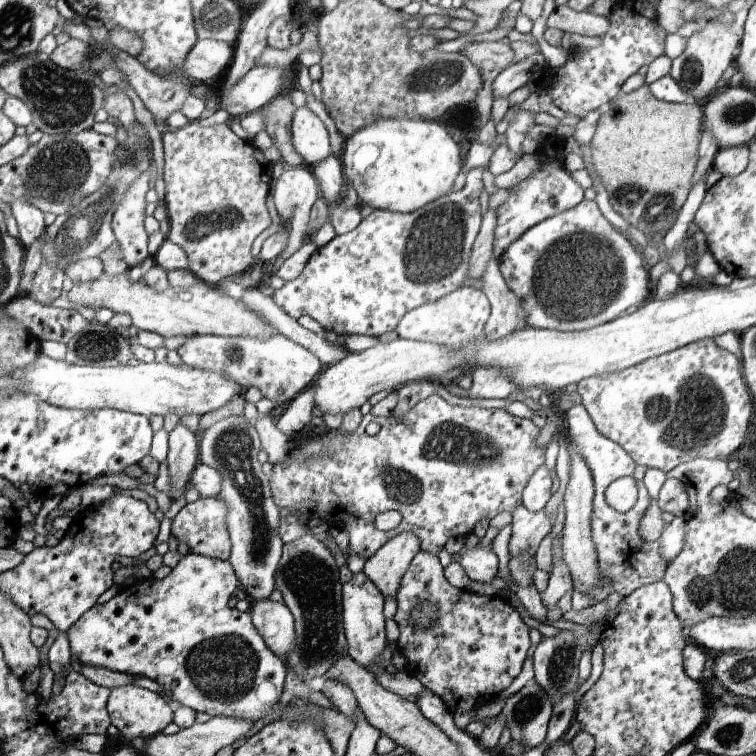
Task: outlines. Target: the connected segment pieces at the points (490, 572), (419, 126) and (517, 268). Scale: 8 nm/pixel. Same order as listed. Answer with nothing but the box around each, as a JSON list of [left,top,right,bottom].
[[458,546,498,584],[341,118,462,214],[496,198,652,331]]

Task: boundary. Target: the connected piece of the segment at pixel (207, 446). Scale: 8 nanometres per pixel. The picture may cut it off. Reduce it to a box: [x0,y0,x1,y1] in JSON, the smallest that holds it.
[199,414,285,601]

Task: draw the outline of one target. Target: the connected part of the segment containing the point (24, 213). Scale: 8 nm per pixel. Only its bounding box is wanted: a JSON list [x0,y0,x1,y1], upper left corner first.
[11,198,47,249]

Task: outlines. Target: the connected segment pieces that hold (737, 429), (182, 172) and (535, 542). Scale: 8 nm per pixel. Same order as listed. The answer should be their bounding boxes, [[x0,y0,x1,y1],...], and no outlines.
[[577,338,754,473],[153,118,274,286],[508,506,551,558]]

